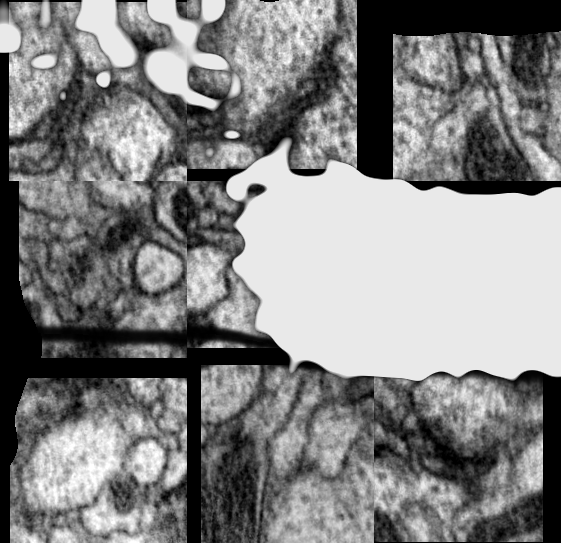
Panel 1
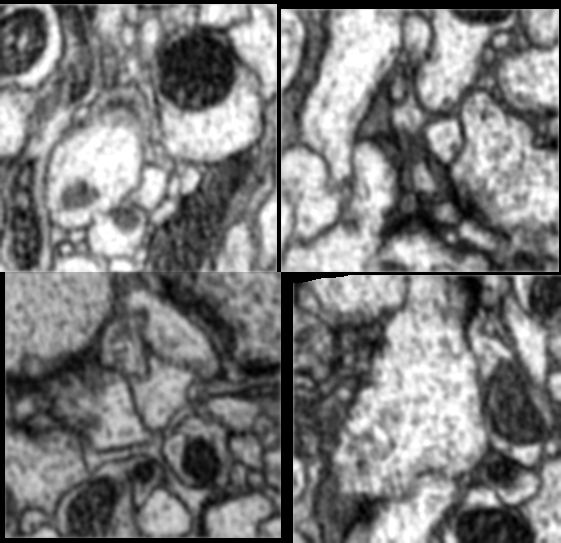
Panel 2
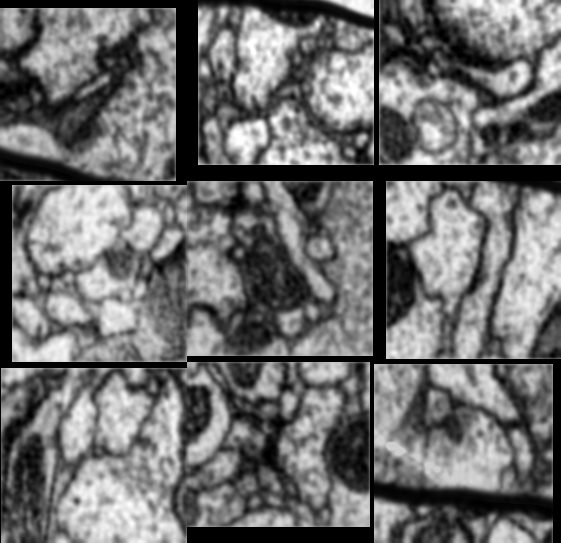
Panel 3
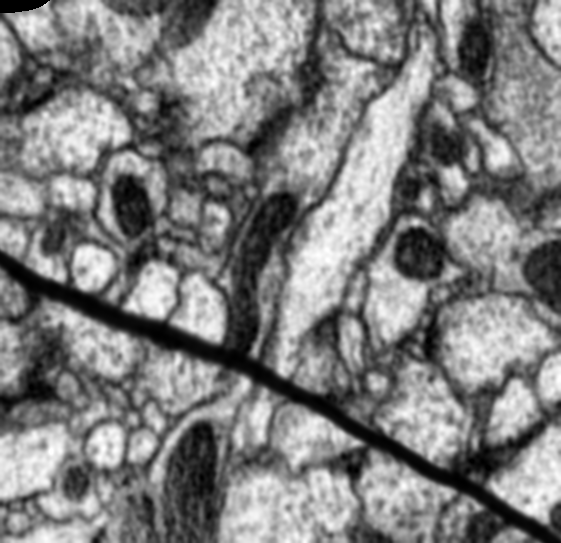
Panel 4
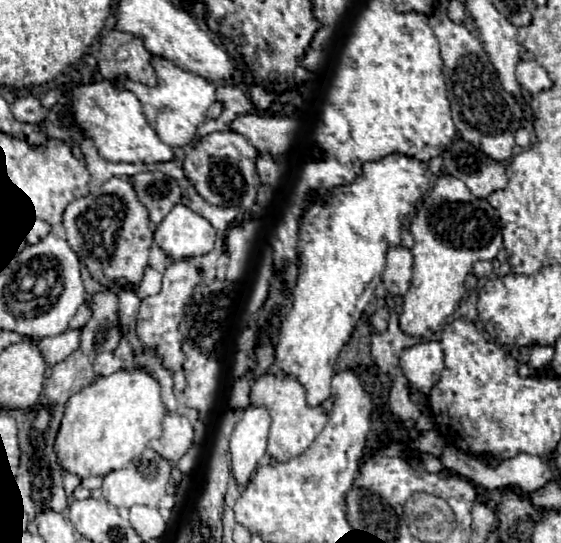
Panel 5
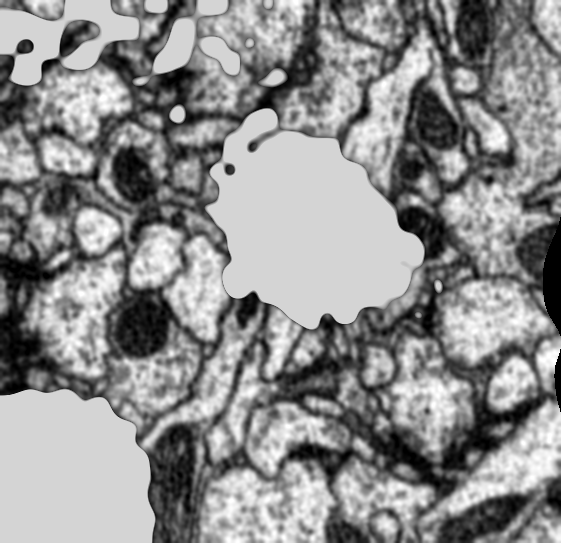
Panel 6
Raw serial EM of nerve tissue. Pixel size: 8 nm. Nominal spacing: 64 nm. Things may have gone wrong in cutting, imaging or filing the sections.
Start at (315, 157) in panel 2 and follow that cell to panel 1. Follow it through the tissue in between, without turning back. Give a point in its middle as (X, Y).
(336, 427)

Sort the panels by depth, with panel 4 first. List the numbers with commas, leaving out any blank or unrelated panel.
4, 6, 1, 3, 5, 2

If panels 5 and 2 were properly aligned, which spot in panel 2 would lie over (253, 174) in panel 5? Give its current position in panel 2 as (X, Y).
(226, 454)

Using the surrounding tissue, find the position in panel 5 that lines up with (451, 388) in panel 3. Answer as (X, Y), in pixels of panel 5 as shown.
(134, 32)

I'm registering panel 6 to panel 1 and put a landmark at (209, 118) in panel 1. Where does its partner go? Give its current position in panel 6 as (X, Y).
(187, 93)

